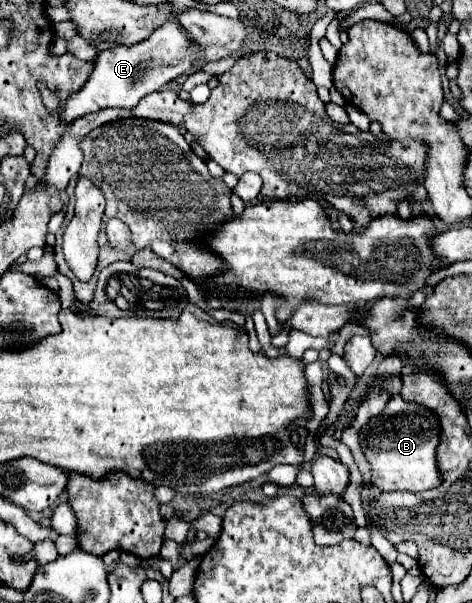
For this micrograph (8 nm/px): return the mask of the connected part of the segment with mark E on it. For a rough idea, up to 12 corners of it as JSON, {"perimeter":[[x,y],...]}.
{"perimeter":[[175,22],[101,52],[61,106],[71,124],[133,108],[189,72],[201,50]]}

